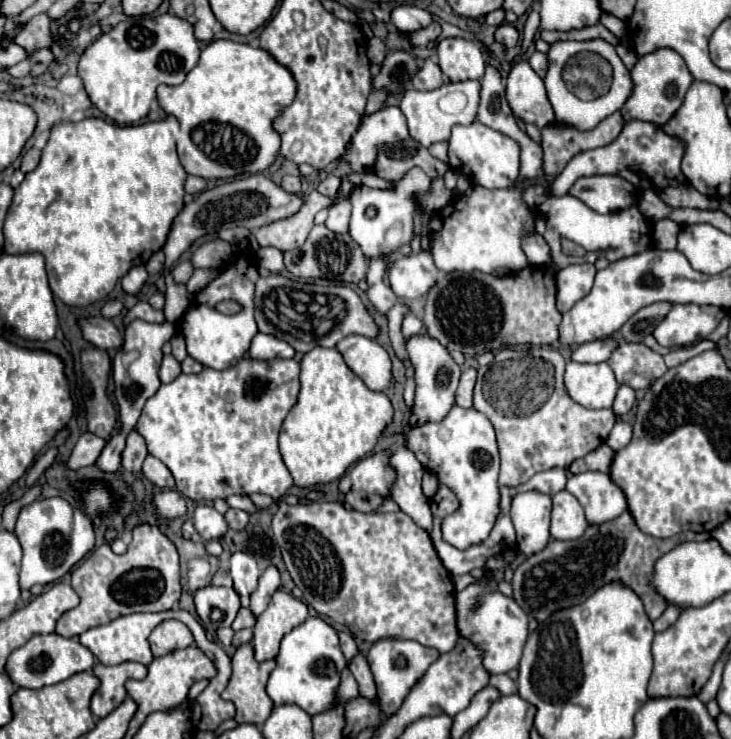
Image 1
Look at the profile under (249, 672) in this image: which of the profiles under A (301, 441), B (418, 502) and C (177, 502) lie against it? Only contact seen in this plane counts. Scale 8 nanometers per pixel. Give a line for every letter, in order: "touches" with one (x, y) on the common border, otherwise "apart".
A: apart
B: apart
C: apart

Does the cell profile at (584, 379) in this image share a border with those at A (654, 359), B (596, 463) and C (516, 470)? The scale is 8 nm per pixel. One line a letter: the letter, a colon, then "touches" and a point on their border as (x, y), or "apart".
A: touches (613, 372)
B: apart
C: touches (574, 399)

